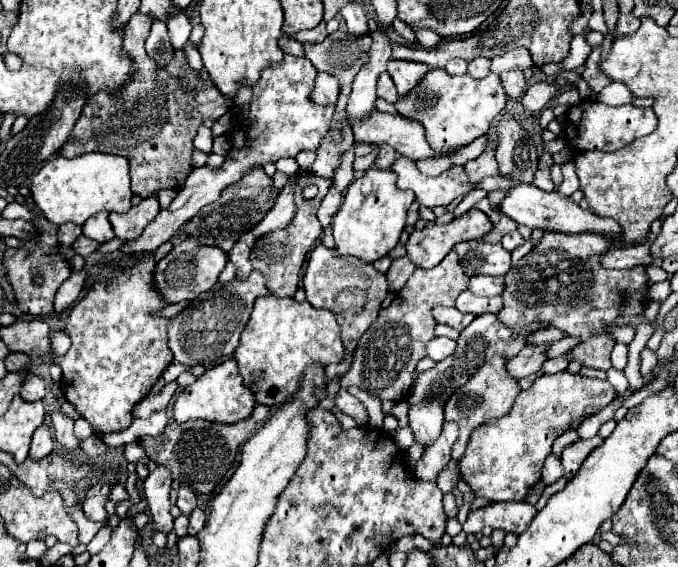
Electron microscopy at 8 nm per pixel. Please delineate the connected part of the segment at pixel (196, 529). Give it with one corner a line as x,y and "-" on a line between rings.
195,508
189,514
189,536
197,536
201,532
201,528
205,526
205,518
207,518
207,514
201,508

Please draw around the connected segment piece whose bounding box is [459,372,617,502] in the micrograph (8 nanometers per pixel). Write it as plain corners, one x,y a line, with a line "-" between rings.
559,372
559,374
545,374
537,378
527,390
521,390
511,412
505,414
503,418
491,420
487,424
481,424
481,428
475,428
467,450
463,458
459,460
459,472
461,478
473,488
475,496
489,498
491,502
507,502
515,500
521,502
529,488
541,480
541,468
545,458
551,454
551,444
553,440
563,434
565,430
577,430
579,424
597,414
601,408
611,404
615,400
615,388
607,380
597,380
597,378
585,378
579,374
569,374
569,372

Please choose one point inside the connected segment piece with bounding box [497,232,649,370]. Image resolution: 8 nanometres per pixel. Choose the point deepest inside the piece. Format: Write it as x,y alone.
560,282

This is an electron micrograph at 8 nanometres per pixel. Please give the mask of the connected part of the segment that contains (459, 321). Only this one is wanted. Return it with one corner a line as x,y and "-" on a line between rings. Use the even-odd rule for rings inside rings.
443,306
433,308
433,316
435,316
435,320
439,324
447,324
447,326
457,328
457,330
467,328
473,322
473,318
475,318
473,314
463,314
457,308
443,308

